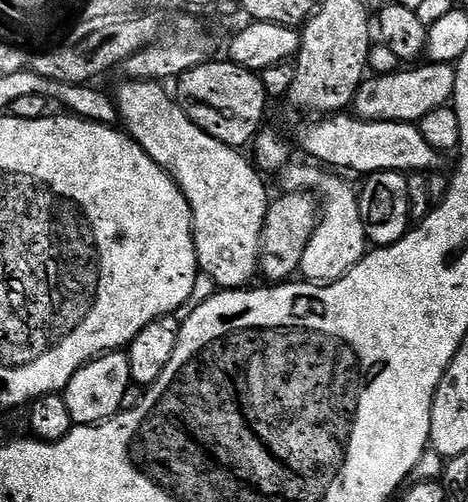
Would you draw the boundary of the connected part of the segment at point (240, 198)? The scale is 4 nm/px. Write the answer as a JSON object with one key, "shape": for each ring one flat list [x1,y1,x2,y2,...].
{"shape":[[125,79,121,81,121,84,117,87,117,105,121,109,121,115,125,118,125,124,123,124,124,130,128,134,133,136,133,139,137,144,146,151,153,160,160,165,160,167,169,172,176,180,178,187,184,192,186,199,189,200,189,206,193,208,193,229,194,239,197,242,197,257,200,266,203,268,204,274,208,278,212,279,214,284,221,289,245,289,254,282,253,278,258,278,259,268,261,266,261,236,265,232,265,218,269,212,269,205,271,202,271,194,265,188,265,183,262,172,258,170,252,162,249,163,244,159,242,152,236,147,231,145,223,145,223,141,215,141,215,137,211,137,211,133,203,133,203,129,199,129,199,125,195,125,195,121,191,121,191,117,187,117,187,113,182,109,180,103,172,94,169,95,160,87,160,82,146,81,143,79]]}

